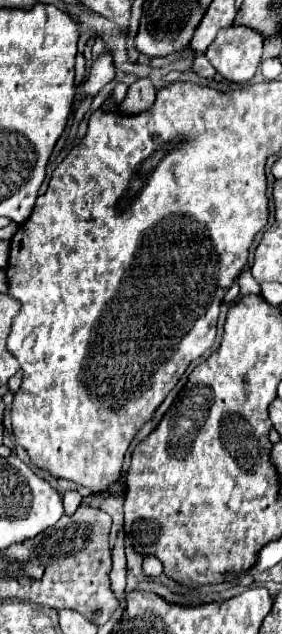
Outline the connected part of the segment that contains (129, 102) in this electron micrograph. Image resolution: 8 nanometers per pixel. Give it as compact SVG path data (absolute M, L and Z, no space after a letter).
M136 79L130 85L130 91L128 91L124 103L120 105L120 109L124 113L136 115L136 113L148 111L154 105L154 101L156 101L156 89L152 87L152 81L150 79Z

